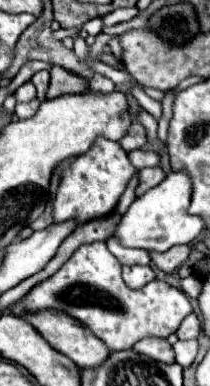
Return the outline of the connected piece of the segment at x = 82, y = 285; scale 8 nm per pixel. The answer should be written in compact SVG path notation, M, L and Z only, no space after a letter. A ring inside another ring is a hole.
M106 242L82 244L54 276L36 284L18 302L18 308L24 314L34 314L40 310L58 310L70 314L90 328L94 336L104 340L110 350L128 350L142 338L168 338L172 332L176 332L182 320L192 312L188 296L160 280L132 290L124 284L120 268L120 262L110 254Z

